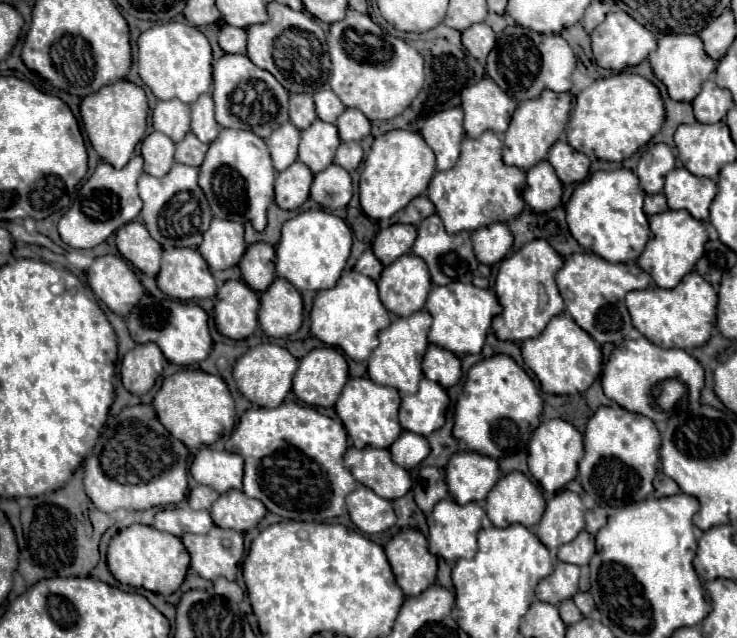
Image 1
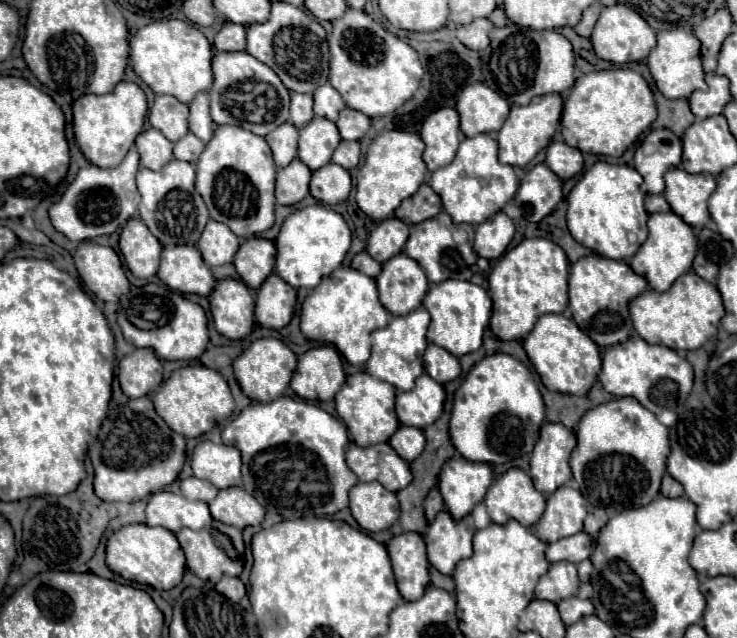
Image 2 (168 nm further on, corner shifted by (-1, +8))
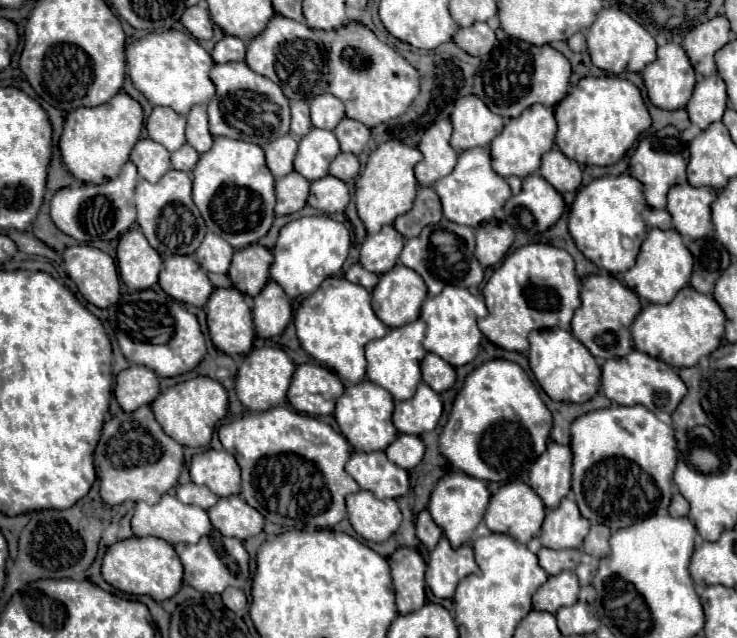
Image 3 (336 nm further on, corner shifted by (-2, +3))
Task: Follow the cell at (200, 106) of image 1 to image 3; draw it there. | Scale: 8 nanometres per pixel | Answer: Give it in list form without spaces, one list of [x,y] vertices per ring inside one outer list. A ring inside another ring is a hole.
[[[194,105],[192,111],[186,115],[186,141],[198,151],[206,153],[212,147],[212,135],[208,131],[208,115],[206,105]]]

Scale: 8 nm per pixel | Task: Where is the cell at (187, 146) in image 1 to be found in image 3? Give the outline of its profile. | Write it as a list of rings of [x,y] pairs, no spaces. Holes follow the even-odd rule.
[[[184,143],[178,151],[174,151],[172,153],[172,167],[174,169],[180,169],[180,171],[186,171],[186,173],[190,173],[192,169],[194,169],[194,165],[196,165],[196,161],[198,161],[198,151],[196,149],[192,149],[188,143]]]

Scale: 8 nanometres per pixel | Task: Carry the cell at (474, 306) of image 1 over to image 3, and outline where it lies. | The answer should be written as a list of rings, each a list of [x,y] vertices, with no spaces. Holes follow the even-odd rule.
[[[446,285],[440,295],[428,297],[422,303],[420,319],[426,321],[428,325],[426,337],[424,337],[424,349],[440,355],[444,361],[448,361],[454,367],[470,363],[478,355],[478,347],[482,341],[482,331],[478,327],[478,321],[486,315],[488,315],[488,309],[482,297],[472,295],[464,287]]]

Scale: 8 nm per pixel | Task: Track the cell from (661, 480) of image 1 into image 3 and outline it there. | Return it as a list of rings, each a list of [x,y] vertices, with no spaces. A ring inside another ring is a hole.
[[[674,493],[672,501],[670,501],[668,511],[672,513],[672,517],[682,517],[682,515],[688,515],[690,505],[688,505],[688,501],[686,501],[686,499],[684,499],[680,493]]]

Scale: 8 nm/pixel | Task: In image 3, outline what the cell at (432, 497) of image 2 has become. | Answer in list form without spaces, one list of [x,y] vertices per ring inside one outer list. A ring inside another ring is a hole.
[[[424,509],[416,519],[416,535],[428,547],[428,551],[432,551],[436,547],[436,541],[442,535],[442,529],[434,523],[434,519],[432,519],[428,509]]]

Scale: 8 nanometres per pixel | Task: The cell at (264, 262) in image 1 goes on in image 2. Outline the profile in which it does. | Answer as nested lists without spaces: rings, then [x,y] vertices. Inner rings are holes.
[[[249,238],[241,244],[241,248],[235,254],[235,270],[241,276],[241,280],[257,290],[263,280],[271,274],[275,264],[275,244],[265,238]]]

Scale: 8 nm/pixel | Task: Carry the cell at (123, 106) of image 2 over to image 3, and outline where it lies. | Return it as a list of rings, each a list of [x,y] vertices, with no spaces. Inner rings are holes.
[[[120,91],[108,103],[98,107],[80,107],[68,113],[60,137],[60,151],[68,171],[88,183],[100,183],[120,173],[122,165],[130,159],[130,151],[140,139],[144,127],[142,105],[128,93]]]

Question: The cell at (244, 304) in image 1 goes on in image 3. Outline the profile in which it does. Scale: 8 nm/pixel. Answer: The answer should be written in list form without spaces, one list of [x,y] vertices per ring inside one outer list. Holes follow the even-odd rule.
[[[214,289],[206,303],[206,313],[210,339],[218,351],[244,355],[252,349],[252,311],[238,289]]]

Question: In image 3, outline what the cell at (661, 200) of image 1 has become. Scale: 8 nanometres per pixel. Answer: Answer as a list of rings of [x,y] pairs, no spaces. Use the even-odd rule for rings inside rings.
[[[646,207],[642,211],[642,217],[644,221],[650,225],[650,227],[658,227],[658,229],[672,229],[672,217],[666,209],[652,209],[652,207]]]

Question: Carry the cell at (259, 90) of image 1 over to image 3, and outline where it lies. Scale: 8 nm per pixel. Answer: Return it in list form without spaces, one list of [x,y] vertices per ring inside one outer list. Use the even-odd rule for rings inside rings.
[[[244,61],[240,63],[218,63],[210,73],[216,95],[208,103],[210,133],[224,135],[256,145],[266,145],[276,137],[282,137],[290,131],[290,105],[282,89],[264,75],[254,73]]]

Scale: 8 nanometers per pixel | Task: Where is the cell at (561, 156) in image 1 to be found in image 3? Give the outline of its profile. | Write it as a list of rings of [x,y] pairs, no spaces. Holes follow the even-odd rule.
[[[552,149],[542,157],[540,175],[560,193],[576,191],[582,183],[580,165],[560,153],[560,149]]]

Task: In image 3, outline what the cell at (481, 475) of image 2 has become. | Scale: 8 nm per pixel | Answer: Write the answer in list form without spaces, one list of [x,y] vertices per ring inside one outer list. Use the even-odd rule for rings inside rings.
[[[450,471],[436,483],[430,495],[428,509],[432,517],[436,517],[436,523],[442,527],[444,535],[452,541],[452,545],[464,545],[470,543],[472,531],[482,521],[488,501],[490,501],[490,491],[482,479],[474,479],[462,471]]]

